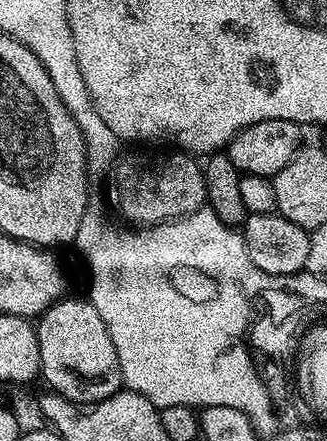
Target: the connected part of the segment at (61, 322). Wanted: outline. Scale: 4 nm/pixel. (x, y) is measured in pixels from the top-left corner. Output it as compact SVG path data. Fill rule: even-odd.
M89 299L56 302L37 318L36 328L42 364L40 377L50 384L47 386L53 392L76 403L96 403L123 388L116 347L112 347L112 335L108 335L108 327L104 327L100 311L96 311Z

